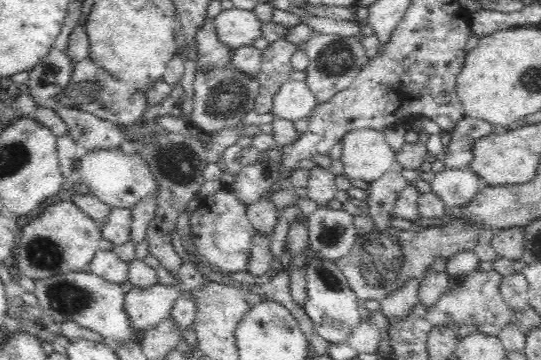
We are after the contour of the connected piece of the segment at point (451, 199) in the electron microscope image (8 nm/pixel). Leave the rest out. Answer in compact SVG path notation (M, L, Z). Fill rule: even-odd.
M469 167L460 170L445 169L443 172L430 175L432 191L439 196L445 206L463 207L485 186L481 178Z

